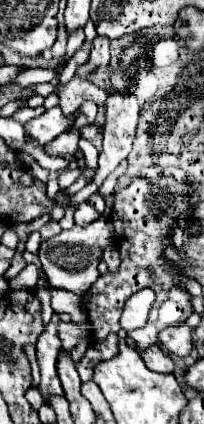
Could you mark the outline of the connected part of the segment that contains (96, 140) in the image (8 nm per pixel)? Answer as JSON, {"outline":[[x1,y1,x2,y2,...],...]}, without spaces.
{"outline":[[85,126,81,128,81,138,87,138,89,142,93,142,97,146,97,150,101,150,101,140,103,140,103,134,97,126]]}

